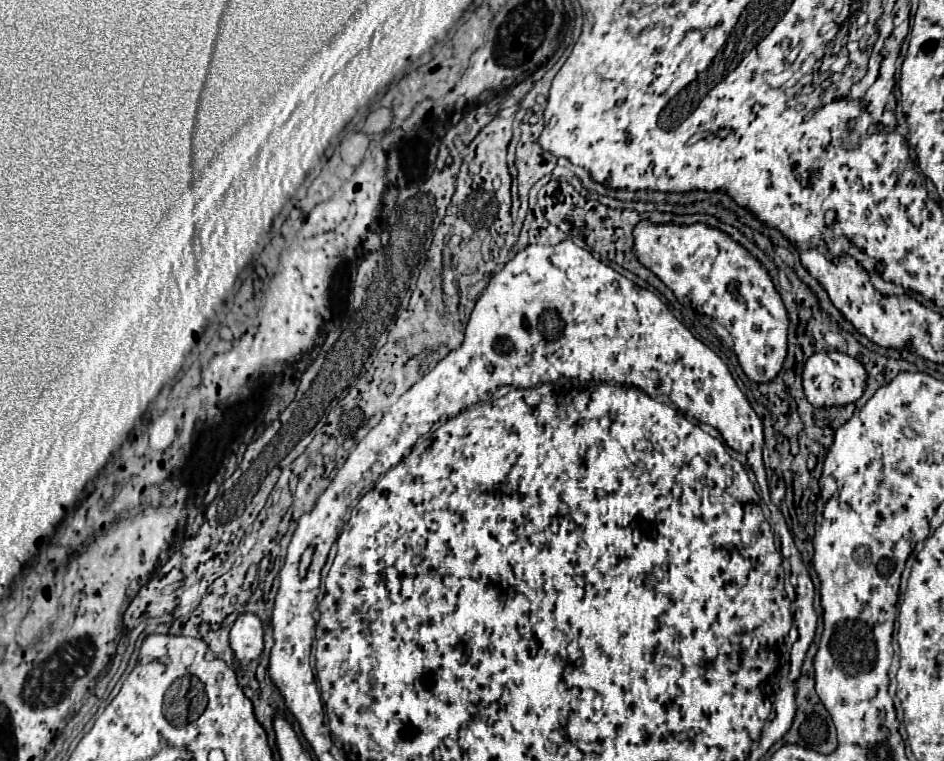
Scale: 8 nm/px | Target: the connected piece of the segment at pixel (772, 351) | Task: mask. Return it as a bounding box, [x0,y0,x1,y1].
[634,221,788,383]

